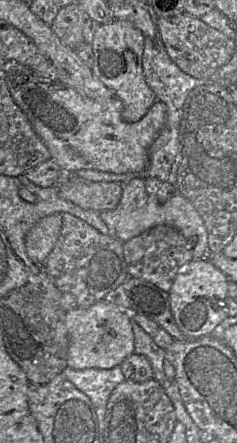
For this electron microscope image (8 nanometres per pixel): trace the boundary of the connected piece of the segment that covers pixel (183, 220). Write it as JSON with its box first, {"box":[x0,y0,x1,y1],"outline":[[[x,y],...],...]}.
{"box":[100,177,209,259],"outline":[[[136,177],[124,184],[122,196],[116,208],[100,212],[100,218],[108,227],[109,235],[121,242],[126,242],[153,226],[165,225],[183,234],[189,243],[193,259],[206,258],[209,251],[207,230],[193,204],[178,192],[174,192],[164,202],[160,202],[146,192],[145,180],[142,177]]]}

